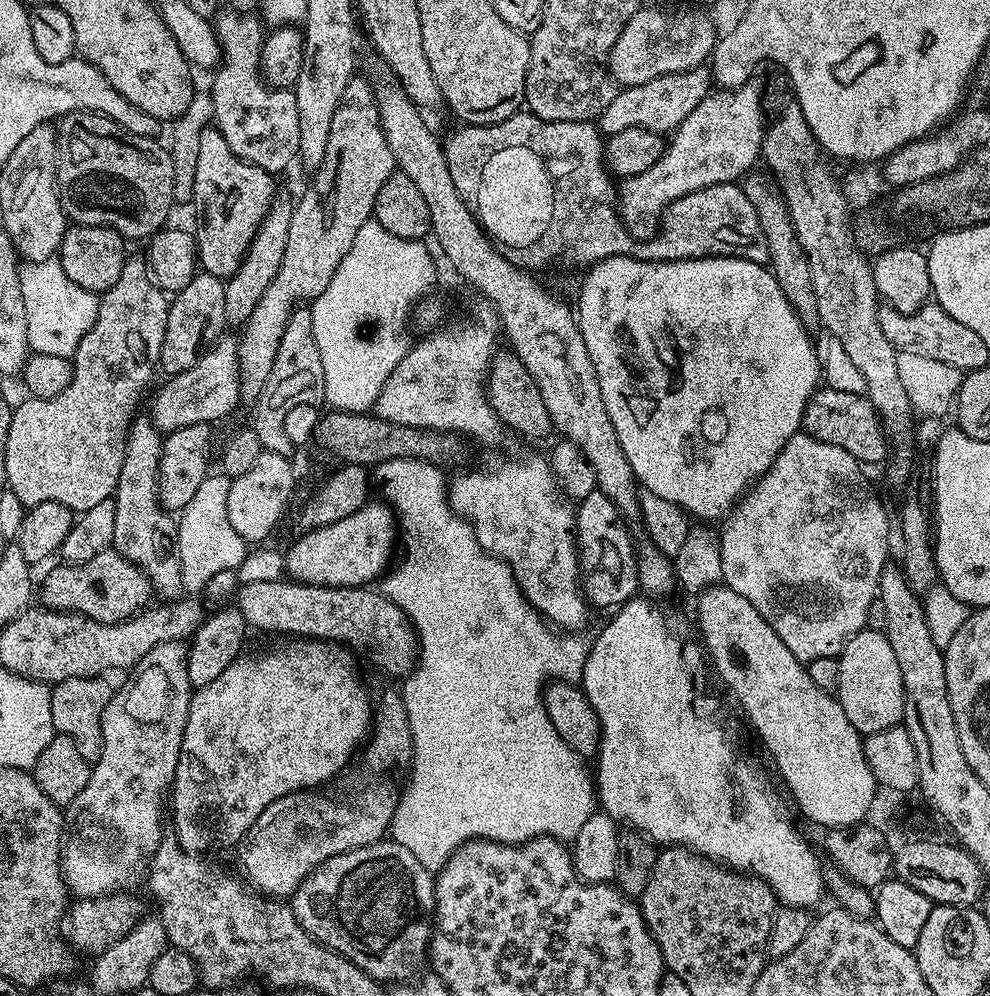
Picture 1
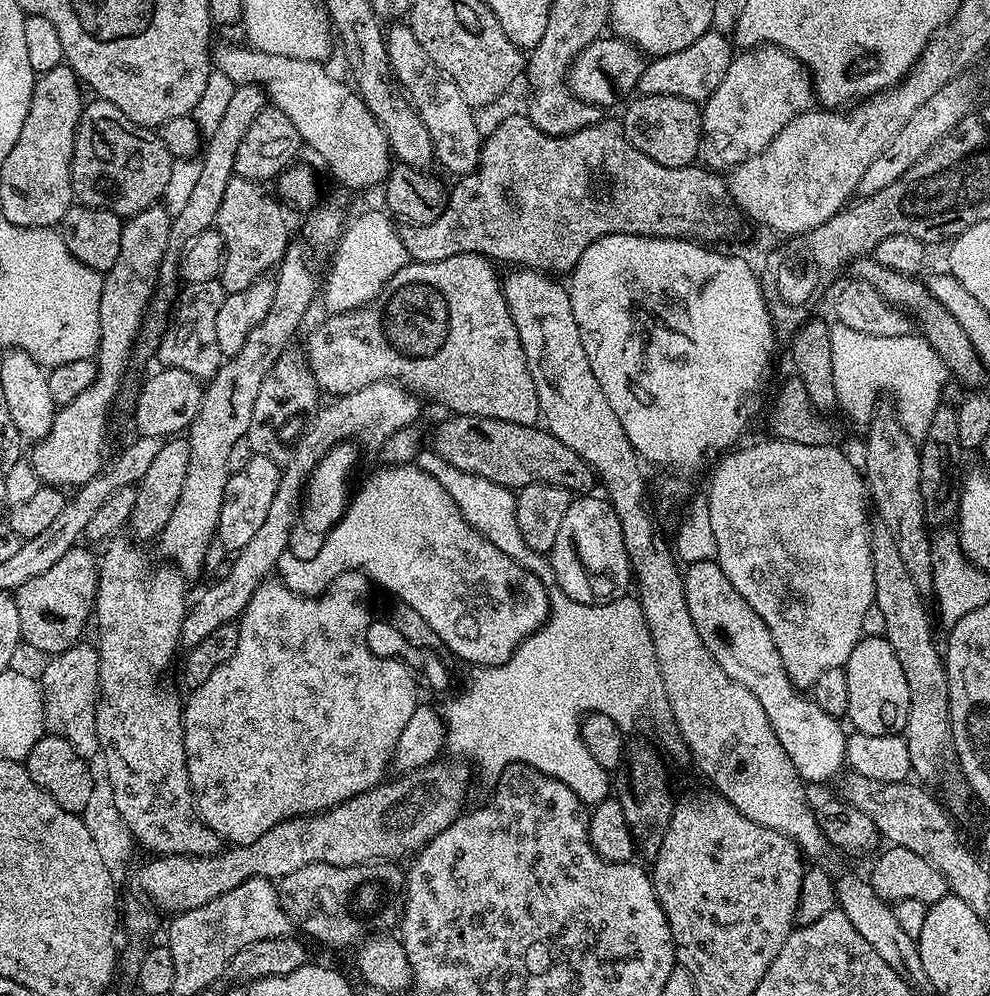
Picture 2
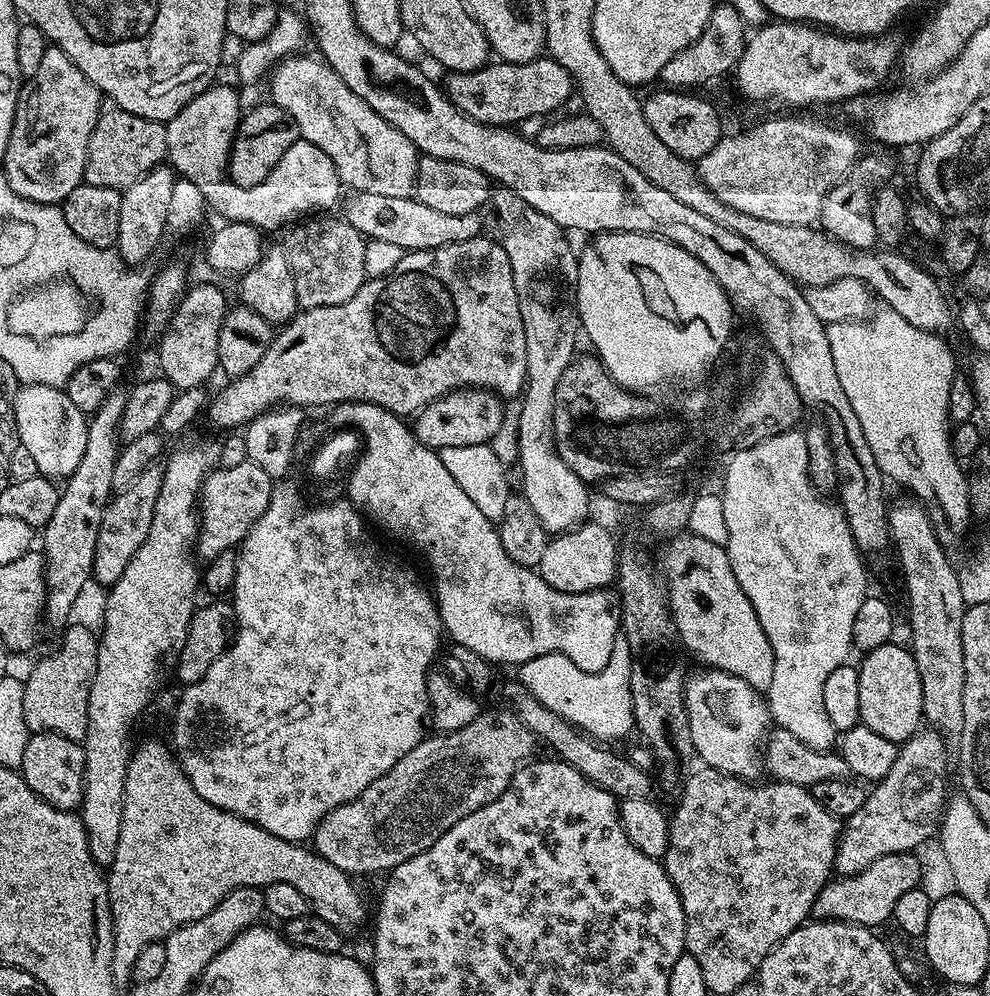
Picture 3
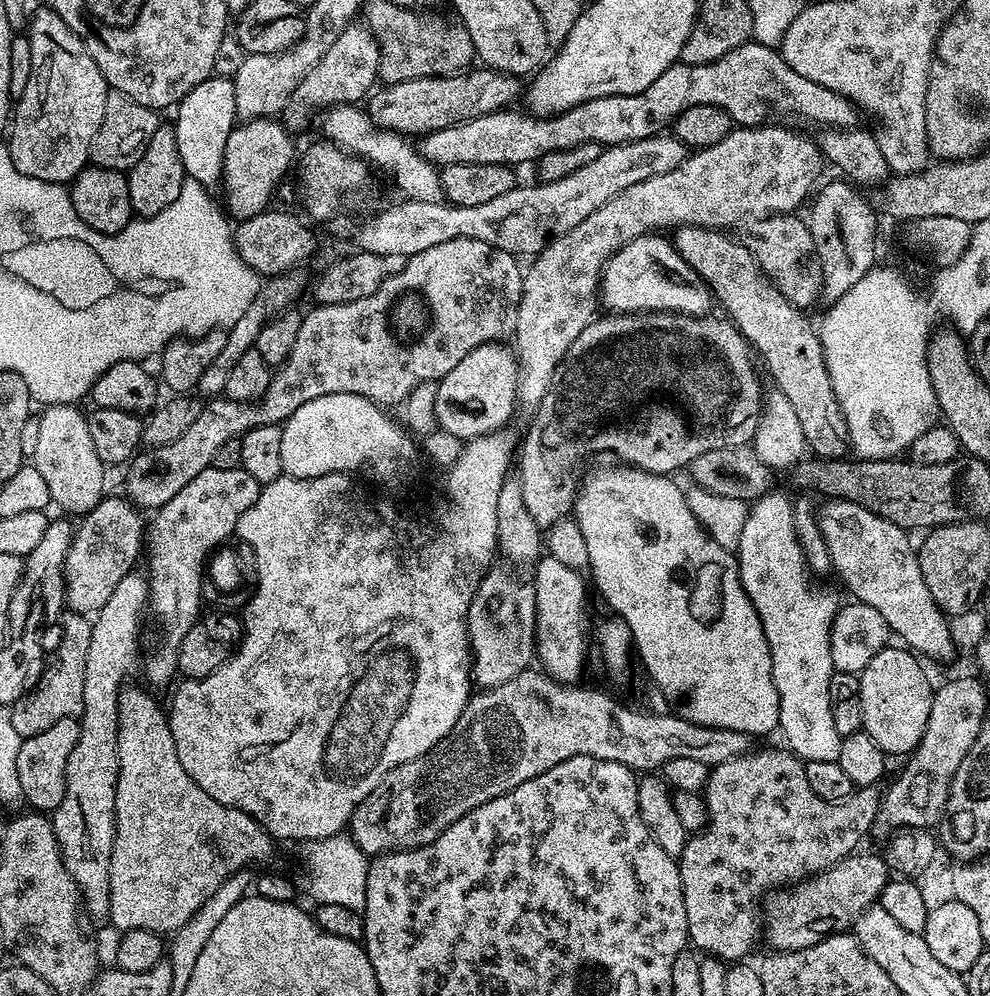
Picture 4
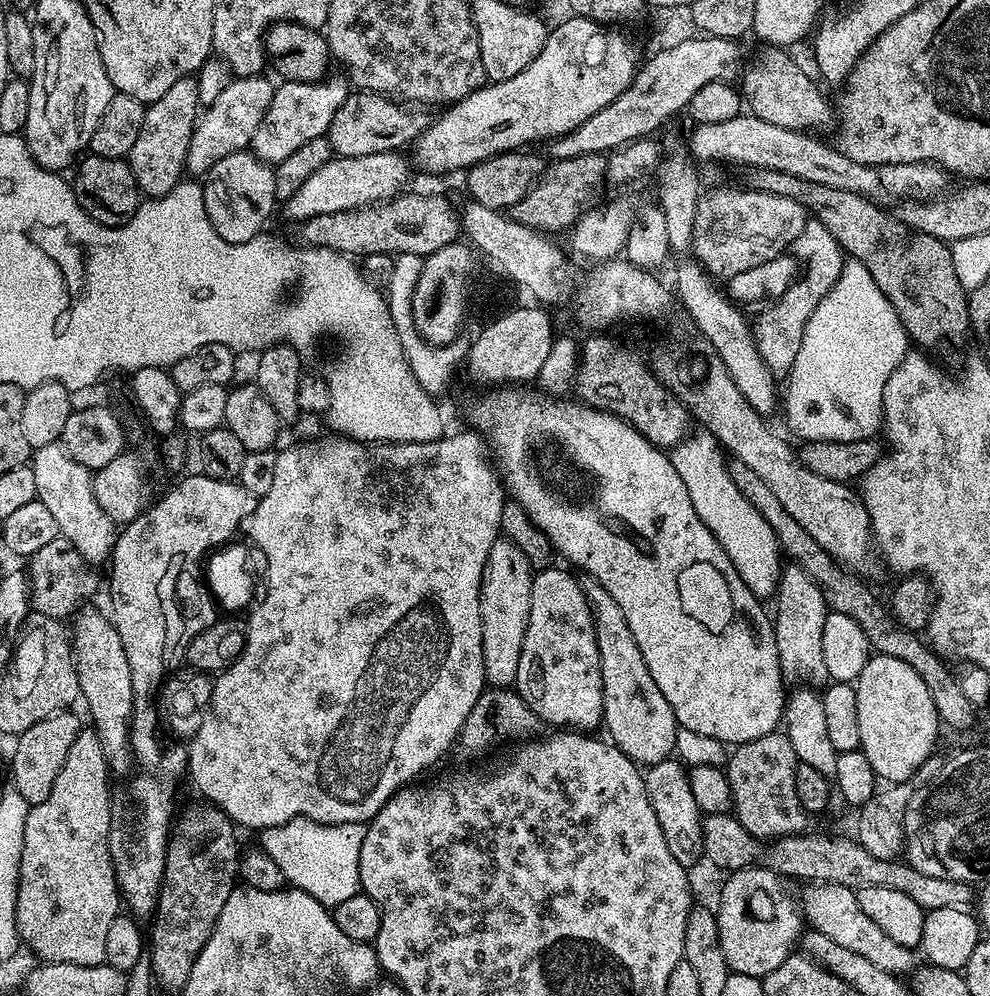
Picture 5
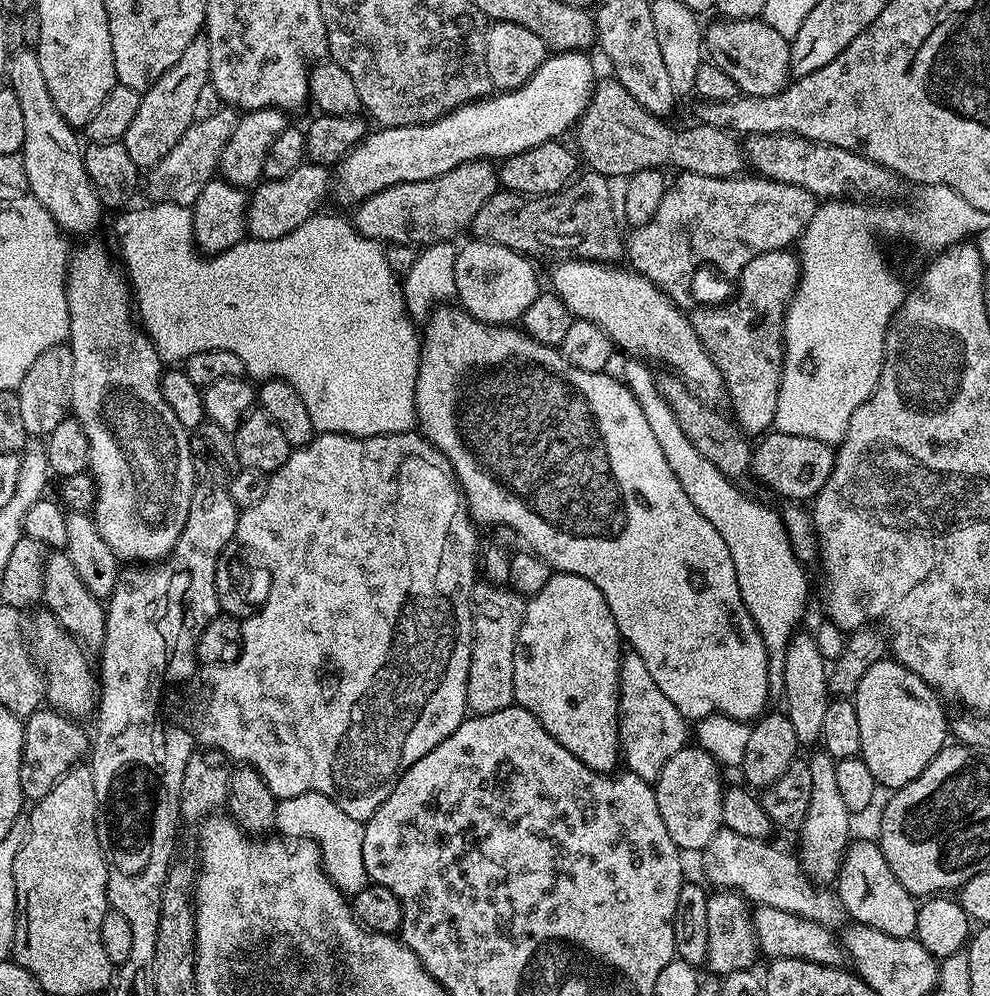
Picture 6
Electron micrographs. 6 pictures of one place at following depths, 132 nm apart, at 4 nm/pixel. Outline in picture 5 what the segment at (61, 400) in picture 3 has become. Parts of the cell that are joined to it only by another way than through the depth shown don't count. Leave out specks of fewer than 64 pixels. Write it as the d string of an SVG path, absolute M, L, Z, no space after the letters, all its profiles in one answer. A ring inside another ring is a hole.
M59 442L35 449L30 456L30 466L34 470L36 498L58 521L60 535L67 538L89 564L100 566L103 560L105 563L116 544L118 526L110 514L98 506L98 498L92 489L93 473L90 469L79 464Z

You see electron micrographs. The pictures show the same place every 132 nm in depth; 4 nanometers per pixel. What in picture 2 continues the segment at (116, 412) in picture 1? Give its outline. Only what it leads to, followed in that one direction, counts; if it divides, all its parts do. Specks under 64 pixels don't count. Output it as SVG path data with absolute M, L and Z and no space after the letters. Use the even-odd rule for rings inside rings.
M163 203L151 204L146 210L127 217L123 221L122 247L118 249L118 259L110 271L103 273L104 285L100 295L100 347L96 349L96 377L74 402L63 405L57 411L50 426L50 434L35 445L30 455L30 463L41 481L48 486L79 486L90 482L100 473L106 463L104 447L108 444L108 411L120 392L124 371L134 360L136 335L152 296L156 293L156 278L160 273L160 263L166 254L172 216Z

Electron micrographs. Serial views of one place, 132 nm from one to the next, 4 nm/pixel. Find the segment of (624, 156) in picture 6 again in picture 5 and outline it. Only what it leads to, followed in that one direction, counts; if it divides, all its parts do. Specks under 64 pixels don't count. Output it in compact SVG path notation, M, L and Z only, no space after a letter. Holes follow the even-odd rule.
M757 168L751 173L751 187L757 192L765 192L771 196L788 196L798 201L838 242L840 249L855 263L866 266L870 278L886 294L890 306L898 314L909 341L917 349L929 350L937 348L940 352L948 352L951 348L960 348L964 339L969 339L970 325L968 323L968 292L958 282L958 273L954 270L952 249L945 241L934 238L930 234L913 232L899 218L886 213L883 207L848 190L838 190L834 186L818 186L818 182L806 182L802 178L794 178L794 174L782 174L778 170Z

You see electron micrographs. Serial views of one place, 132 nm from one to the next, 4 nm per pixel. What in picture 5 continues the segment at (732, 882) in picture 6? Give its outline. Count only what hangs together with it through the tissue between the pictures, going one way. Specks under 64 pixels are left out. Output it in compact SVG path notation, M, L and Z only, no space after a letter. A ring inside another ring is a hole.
M812 882L805 888L808 889L802 895L802 911L805 921L813 929L829 935L839 945L862 954L879 969L892 972L897 977L903 977L917 967L918 961L912 957L915 956L913 949L894 942L894 938L886 938L882 929L862 911L862 906L858 906L858 898L853 889L827 882Z

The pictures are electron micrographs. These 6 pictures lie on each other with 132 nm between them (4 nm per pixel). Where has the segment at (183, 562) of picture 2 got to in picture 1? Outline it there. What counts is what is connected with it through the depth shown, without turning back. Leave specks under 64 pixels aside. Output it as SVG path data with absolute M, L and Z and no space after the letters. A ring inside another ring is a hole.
M357 74L350 82L346 82L346 90L342 90L342 102L338 106L338 110L334 110L334 118L330 121L330 139L326 142L326 158L322 158L319 168L315 169L313 176L316 177L313 178L312 185L301 194L300 200L298 196L295 201L290 218L290 235L286 238L286 254L282 254L282 266L278 266L278 274L274 274L274 282L270 282L270 286L266 286L258 306L254 306L254 314L250 314L250 318L242 325L241 332L244 333L239 333L241 401L254 402L260 397L266 378L270 378L270 370L274 366L278 342L282 342L282 330L286 330L286 322L290 318L290 314L298 307L298 302L314 301L322 294L322 290L326 290L326 286L330 286L330 278L334 278L334 270L338 270L338 266L342 266L342 258L346 258L346 254L350 254L350 246L354 246L354 234L358 234L358 226L362 226L362 222L373 219L372 207L378 198L378 190L382 190L382 182L386 182L386 178L390 178L395 171L397 171L396 159L394 154L390 154L390 146L386 146L386 138L380 129L380 114L376 105L376 96L372 92L372 85L363 75Z

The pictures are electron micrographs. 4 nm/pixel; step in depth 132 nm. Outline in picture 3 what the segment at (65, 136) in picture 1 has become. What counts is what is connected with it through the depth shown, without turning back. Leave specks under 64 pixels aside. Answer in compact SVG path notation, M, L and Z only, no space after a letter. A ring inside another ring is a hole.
M111 102L105 103L98 114L98 122L94 122L94 130L88 143L88 161L84 167L84 183L90 186L108 186L121 190L130 187L138 178L142 178L152 168L159 168L165 163L168 154L166 142L167 127L161 121L150 118L138 118L138 114L130 114L130 110L122 110L122 106Z

